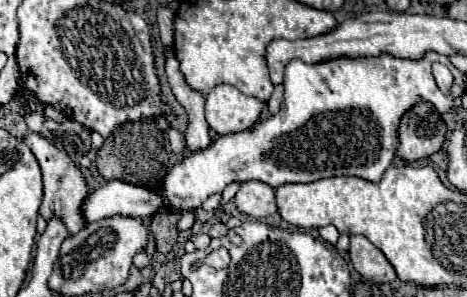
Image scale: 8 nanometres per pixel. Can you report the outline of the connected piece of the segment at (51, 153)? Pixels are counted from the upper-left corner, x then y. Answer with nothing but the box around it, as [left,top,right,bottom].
[22,133,88,235]

